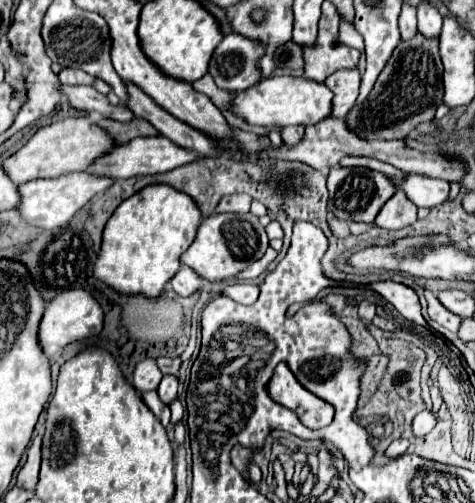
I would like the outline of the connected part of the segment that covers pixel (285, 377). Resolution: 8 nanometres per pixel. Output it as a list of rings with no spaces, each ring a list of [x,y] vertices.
[[[284,362],[276,366],[274,376],[268,382],[268,396],[280,406],[296,412],[298,420],[306,428],[318,430],[332,422],[334,408],[324,400],[312,396],[306,388],[302,388]]]

